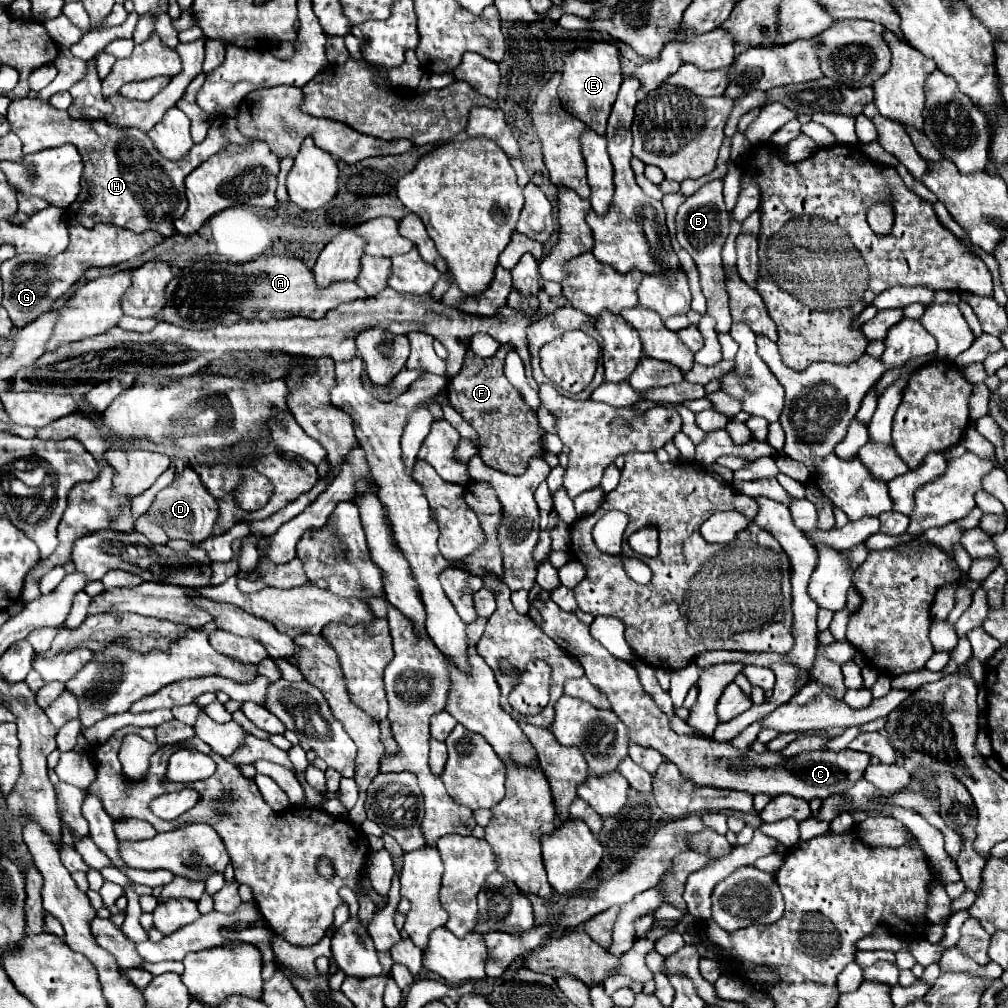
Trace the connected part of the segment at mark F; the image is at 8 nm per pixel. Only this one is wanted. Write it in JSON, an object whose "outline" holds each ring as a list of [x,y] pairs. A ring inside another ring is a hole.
{"outline":[[[500,347],[494,357],[482,359],[466,351],[464,367],[458,375],[448,379],[446,391],[450,405],[476,429],[480,435],[480,455],[482,461],[502,473],[522,475],[528,467],[528,461],[544,453],[542,437],[544,429],[538,423],[536,413],[526,405],[520,391],[510,385],[504,375],[504,355],[506,347]]]}

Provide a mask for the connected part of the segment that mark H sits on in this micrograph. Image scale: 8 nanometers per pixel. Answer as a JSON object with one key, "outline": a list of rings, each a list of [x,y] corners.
{"outline":[[[26,97],[12,101],[8,107],[8,119],[16,121],[16,135],[20,137],[24,145],[22,151],[26,155],[48,147],[60,147],[64,143],[72,143],[78,149],[84,161],[82,191],[68,207],[68,221],[86,229],[98,223],[112,223],[134,233],[152,229],[170,237],[174,233],[174,219],[186,211],[186,175],[228,145],[250,147],[250,139],[238,131],[236,119],[232,117],[216,119],[208,129],[206,139],[194,145],[192,151],[180,161],[162,157],[152,139],[140,129],[114,127],[104,119],[72,119],[66,111],[60,111],[42,99]]]}

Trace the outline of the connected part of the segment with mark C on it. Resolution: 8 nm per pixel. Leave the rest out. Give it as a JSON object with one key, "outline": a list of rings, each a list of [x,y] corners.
{"outline":[[[536,601],[536,607],[540,609],[544,617],[544,633],[580,661],[590,683],[608,697],[612,711],[628,727],[630,741],[640,747],[650,747],[650,749],[660,751],[666,761],[672,761],[678,767],[684,779],[696,783],[698,787],[734,789],[734,791],[744,791],[750,795],[766,793],[770,797],[790,793],[794,797],[812,801],[816,797],[826,799],[828,795],[848,791],[848,787],[852,787],[852,783],[856,783],[864,775],[870,763],[868,753],[860,753],[852,749],[844,749],[838,753],[836,751],[810,751],[810,753],[800,753],[794,757],[784,757],[780,753],[770,753],[770,751],[764,751],[764,753],[740,751],[730,743],[718,743],[714,739],[678,735],[672,731],[668,715],[662,713],[660,707],[654,703],[654,699],[642,689],[634,667],[610,655],[590,635],[586,623],[582,623],[574,613],[562,611],[552,601],[546,601],[546,603]]]}

